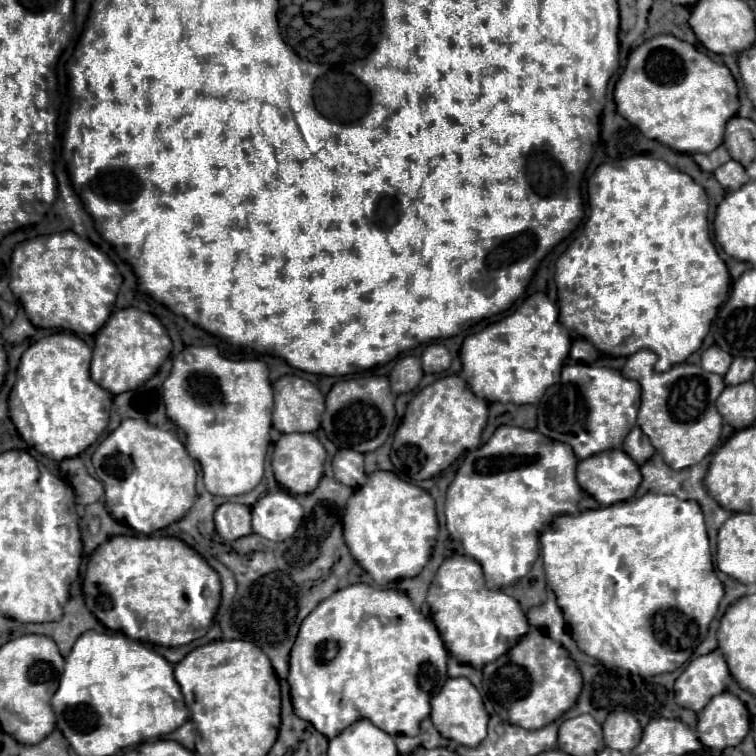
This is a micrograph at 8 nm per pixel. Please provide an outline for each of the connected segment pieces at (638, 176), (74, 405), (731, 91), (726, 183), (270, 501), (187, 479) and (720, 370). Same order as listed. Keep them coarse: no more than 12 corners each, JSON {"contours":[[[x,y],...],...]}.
{"contours":[[[649,154],[601,164],[555,262],[597,350],[703,344],[731,278],[707,196]],[[29,346],[9,414],[29,447],[65,460],[109,424],[91,348]],[[671,34],[629,54],[627,122],[683,154],[739,110],[729,68]],[[735,160],[719,166],[717,182],[727,190],[739,190],[751,180]],[[285,490],[253,506],[253,532],[273,542],[293,536],[301,504]],[[123,420],[94,451],[108,511],[181,520],[197,474],[171,430]],[[719,346],[701,354],[701,368],[719,376],[727,374],[733,356]]]}

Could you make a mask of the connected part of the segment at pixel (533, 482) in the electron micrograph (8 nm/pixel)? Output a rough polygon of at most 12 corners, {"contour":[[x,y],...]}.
{"contour":[[499,426],[447,488],[447,530],[489,588],[577,514],[569,444]]}

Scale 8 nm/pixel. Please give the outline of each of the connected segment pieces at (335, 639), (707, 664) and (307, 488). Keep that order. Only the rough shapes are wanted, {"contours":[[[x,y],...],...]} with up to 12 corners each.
{"contours":[[[351,584],[303,620],[295,714],[417,736],[447,650],[407,594]],[[719,650],[697,656],[675,680],[675,702],[699,712],[725,690]],[[283,434],[273,472],[291,494],[309,494],[327,452],[315,434]]]}

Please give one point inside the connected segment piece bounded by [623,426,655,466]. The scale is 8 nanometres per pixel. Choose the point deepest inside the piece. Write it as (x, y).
(636, 444)

